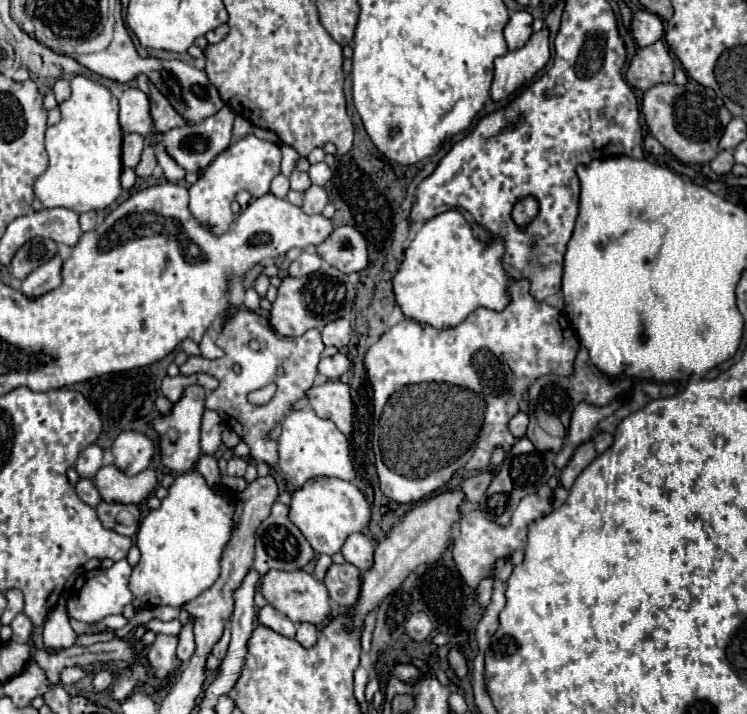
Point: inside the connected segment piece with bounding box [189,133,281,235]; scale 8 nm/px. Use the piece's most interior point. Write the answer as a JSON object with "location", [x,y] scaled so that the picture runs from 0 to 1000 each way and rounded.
{"location":[335,228]}

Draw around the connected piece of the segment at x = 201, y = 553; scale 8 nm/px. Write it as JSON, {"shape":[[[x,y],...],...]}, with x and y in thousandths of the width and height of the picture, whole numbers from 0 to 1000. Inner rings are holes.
{"shape":[[[266,660],[234,668],[216,710],[199,716],[183,746],[189,783],[173,808],[173,828],[199,850],[242,850],[280,825],[293,808],[293,789],[312,746],[315,699],[277,679]]]}

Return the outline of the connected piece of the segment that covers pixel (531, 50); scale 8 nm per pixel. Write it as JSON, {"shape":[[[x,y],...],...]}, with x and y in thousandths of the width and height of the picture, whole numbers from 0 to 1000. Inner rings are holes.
{"shape":[[[727,38],[714,46],[703,66],[681,71],[663,83],[663,108],[657,119],[657,139],[673,141],[689,130],[703,113],[711,113],[735,85],[735,43]]]}

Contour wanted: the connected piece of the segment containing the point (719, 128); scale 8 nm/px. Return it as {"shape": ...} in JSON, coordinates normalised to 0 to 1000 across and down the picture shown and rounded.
{"shape":[[[922,111],[917,122],[896,116],[877,119],[863,127],[861,158],[871,189],[912,228],[922,231],[944,231],[963,214],[963,195],[979,169],[979,158],[957,133],[957,127],[930,116],[928,111]]]}

